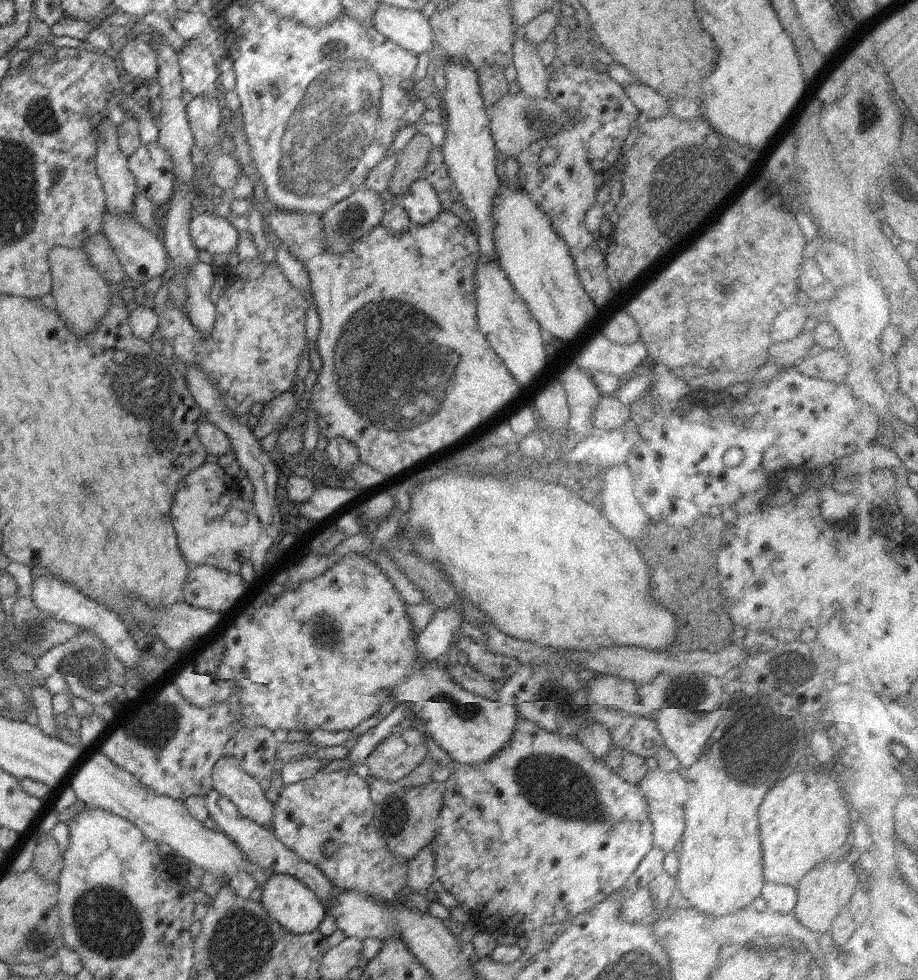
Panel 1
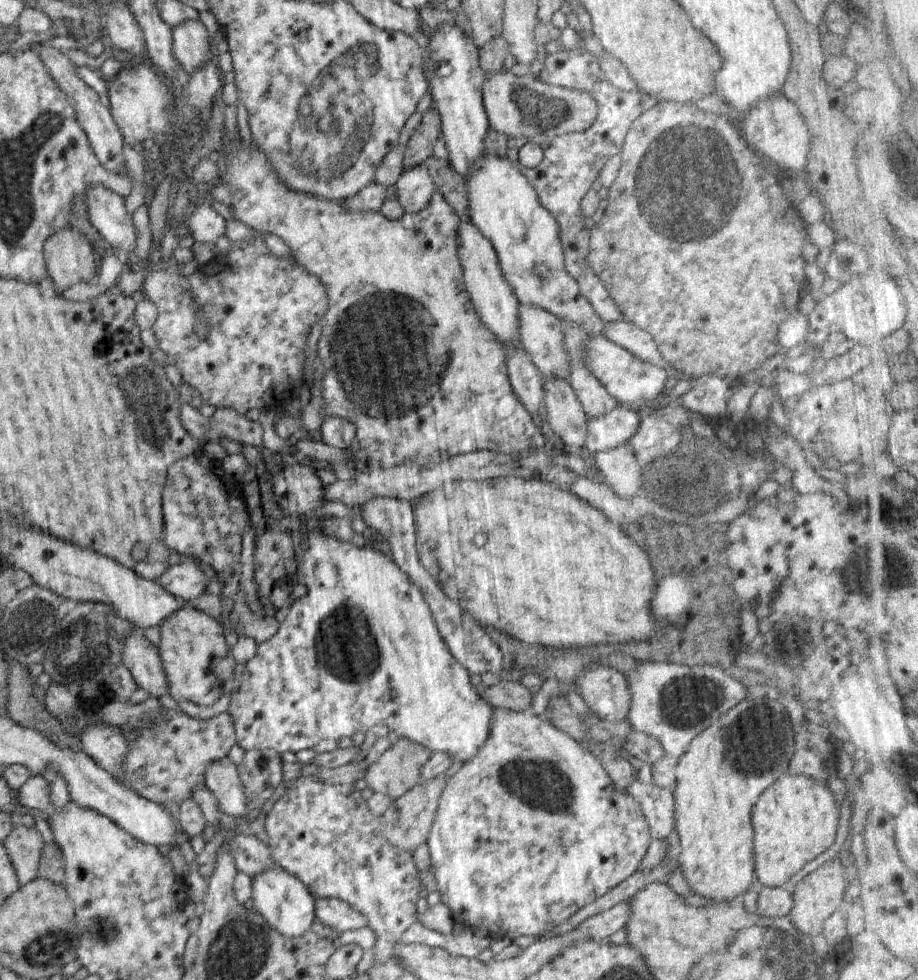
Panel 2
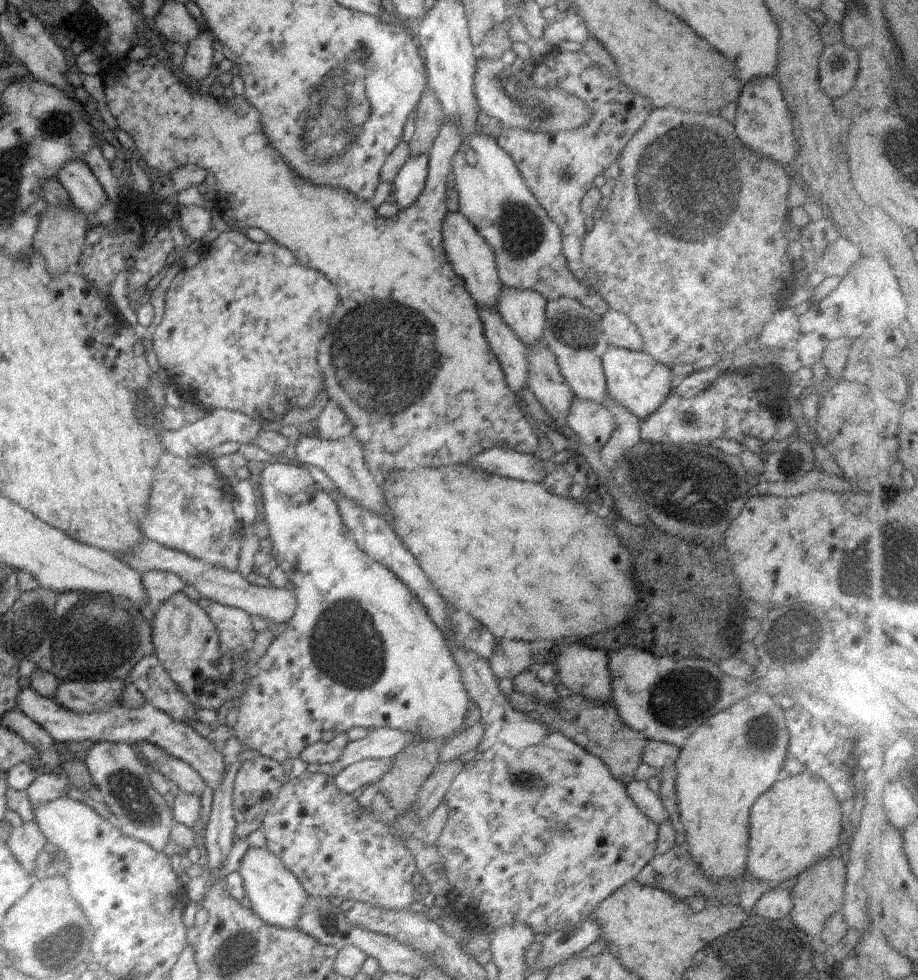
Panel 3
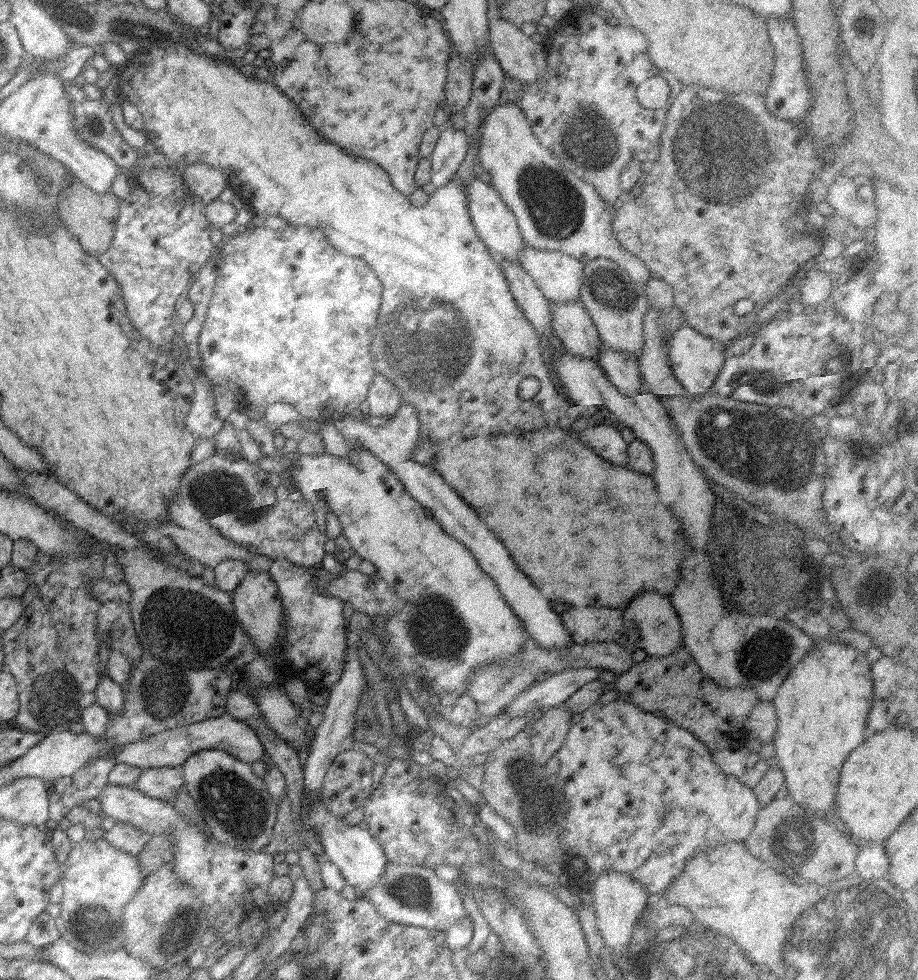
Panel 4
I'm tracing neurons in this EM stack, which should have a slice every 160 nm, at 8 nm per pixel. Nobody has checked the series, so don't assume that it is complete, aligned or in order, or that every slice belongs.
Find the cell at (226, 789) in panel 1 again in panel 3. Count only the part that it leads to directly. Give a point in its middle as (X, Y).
(123, 724)

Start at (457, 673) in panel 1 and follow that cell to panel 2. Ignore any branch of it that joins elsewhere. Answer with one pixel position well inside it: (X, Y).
(507, 694)

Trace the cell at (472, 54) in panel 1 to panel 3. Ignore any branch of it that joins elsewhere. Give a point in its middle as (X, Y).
(484, 1)

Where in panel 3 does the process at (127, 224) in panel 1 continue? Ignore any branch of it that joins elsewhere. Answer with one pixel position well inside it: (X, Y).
(87, 195)

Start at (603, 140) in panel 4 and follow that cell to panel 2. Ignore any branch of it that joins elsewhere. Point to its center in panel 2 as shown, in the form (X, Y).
(570, 163)

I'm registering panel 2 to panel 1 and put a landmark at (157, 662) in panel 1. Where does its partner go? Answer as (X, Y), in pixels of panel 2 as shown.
(152, 647)

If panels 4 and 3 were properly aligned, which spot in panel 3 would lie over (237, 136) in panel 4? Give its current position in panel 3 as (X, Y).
(205, 141)

